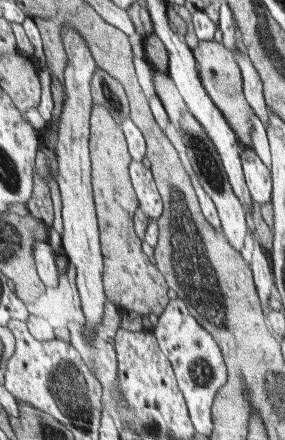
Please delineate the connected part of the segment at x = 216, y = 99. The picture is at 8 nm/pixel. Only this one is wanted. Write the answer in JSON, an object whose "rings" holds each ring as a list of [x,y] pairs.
{"rings":[[[199,40],[198,47],[191,50],[198,67],[200,67],[199,77],[207,95],[216,105],[216,108],[220,109],[224,119],[228,121],[228,125],[236,133],[241,148],[249,148],[252,145],[250,143],[250,133],[254,131],[254,125],[252,125],[250,117],[254,113],[252,113],[252,108],[245,97],[245,93],[242,93],[242,75],[240,75],[240,69],[236,65],[236,61],[234,61],[232,51],[230,51],[230,48],[226,48],[224,44],[215,40]]]}

